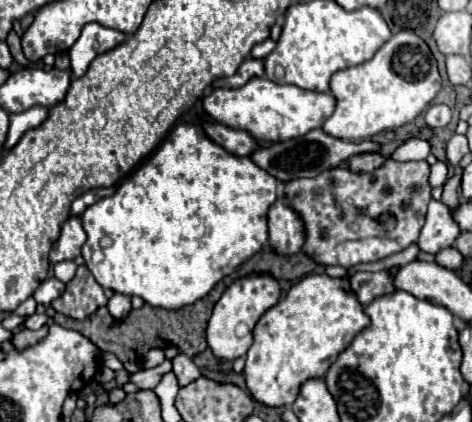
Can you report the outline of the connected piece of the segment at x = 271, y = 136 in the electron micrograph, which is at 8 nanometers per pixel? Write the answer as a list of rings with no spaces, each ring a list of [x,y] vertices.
[[[251,78],[241,88],[213,90],[213,94],[203,98],[203,108],[213,120],[229,128],[245,130],[259,142],[283,142],[321,128],[327,118],[327,112],[329,116],[333,114],[335,102],[337,100],[331,94],[303,90],[295,84],[277,84],[269,78]]]

